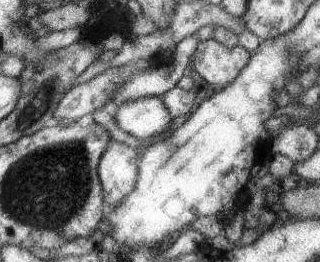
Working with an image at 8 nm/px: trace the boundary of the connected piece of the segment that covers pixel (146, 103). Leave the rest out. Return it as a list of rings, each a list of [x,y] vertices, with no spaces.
[[[141,96],[113,104],[116,104],[116,107],[112,107],[111,113],[116,124],[122,131],[142,143],[170,129],[172,117],[162,98],[158,96]]]

